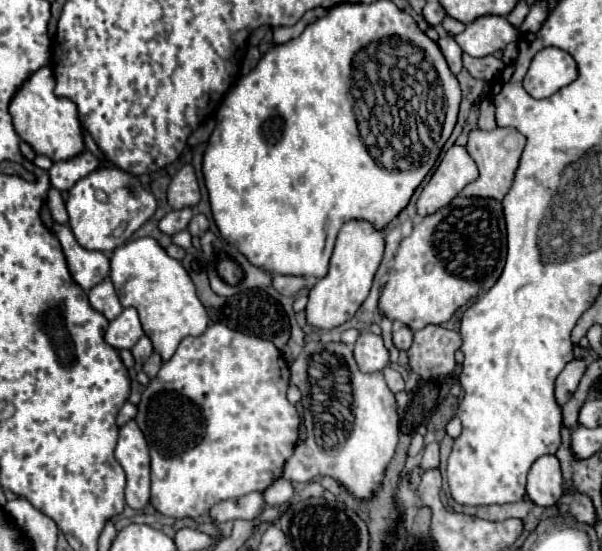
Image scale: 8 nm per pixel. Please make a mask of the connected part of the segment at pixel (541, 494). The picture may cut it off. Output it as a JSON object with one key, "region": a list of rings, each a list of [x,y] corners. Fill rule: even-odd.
{"region":[[[556,456],[538,458],[528,472],[526,494],[538,506],[554,506],[562,498],[562,470]]]}

